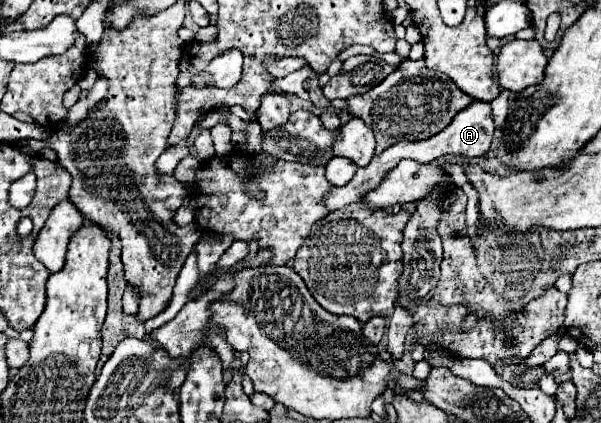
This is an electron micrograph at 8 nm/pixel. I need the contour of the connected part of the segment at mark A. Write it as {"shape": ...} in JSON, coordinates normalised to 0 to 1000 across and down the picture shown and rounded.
{"shape":[[[787,241],[777,255],[770,255],[754,279],[754,288],[740,307],[724,317],[720,326],[710,326],[710,331],[700,331],[700,336],[671,331],[671,336],[661,336],[651,350],[637,355],[631,369],[624,369],[617,378],[617,388],[611,397],[597,397],[577,440],[551,449],[541,463],[541,487],[547,487],[547,496],[561,496],[561,492],[571,492],[571,487],[577,487],[584,478],[594,478],[621,440],[634,435],[634,421],[641,421],[641,407],[654,402],[654,392],[661,392],[671,374],[684,374],[691,383],[710,388],[710,383],[720,383],[720,378],[727,378],[734,369],[770,369],[770,374],[804,369],[804,364],[814,359],[814,345],[817,345],[817,331],[820,331],[820,312],[824,312],[824,298],[820,298],[820,279],[817,279],[817,251],[810,241]]]}

